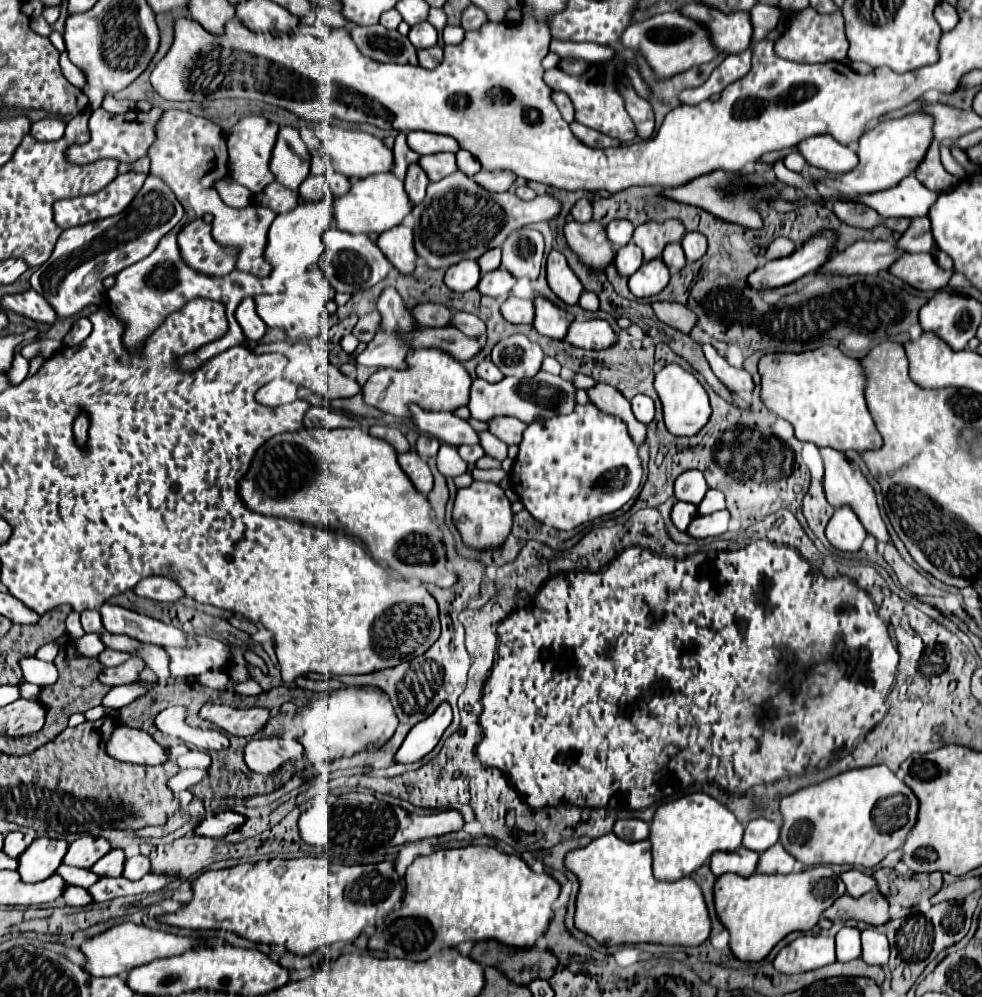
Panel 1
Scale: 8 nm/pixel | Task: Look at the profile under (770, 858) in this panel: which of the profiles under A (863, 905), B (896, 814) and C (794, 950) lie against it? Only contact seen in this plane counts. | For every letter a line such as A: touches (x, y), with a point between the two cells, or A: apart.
A: apart
B: touches (789, 852)
C: apart

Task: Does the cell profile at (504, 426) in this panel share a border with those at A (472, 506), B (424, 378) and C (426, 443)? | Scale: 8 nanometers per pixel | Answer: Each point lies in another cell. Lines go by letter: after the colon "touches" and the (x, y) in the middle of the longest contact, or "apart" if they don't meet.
A: apart
B: apart
C: apart

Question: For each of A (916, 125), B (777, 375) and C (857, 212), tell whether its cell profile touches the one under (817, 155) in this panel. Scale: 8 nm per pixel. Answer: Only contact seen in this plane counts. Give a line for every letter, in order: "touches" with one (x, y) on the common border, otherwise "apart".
A: touches (850, 169)
B: apart
C: apart

